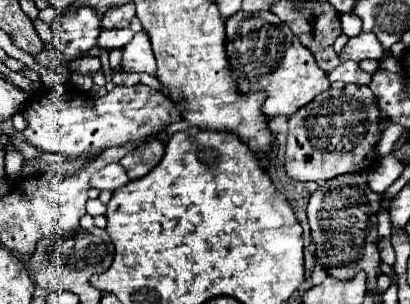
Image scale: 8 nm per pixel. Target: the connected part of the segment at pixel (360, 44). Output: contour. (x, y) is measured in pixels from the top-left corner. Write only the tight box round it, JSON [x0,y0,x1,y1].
[340,31,382,61]

